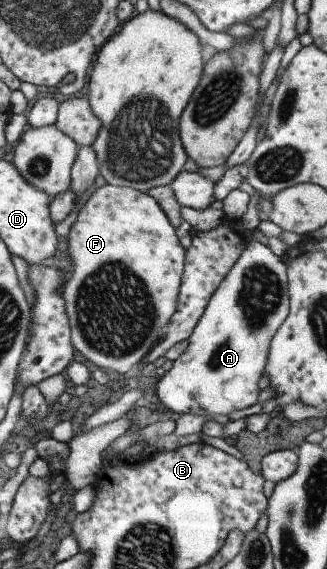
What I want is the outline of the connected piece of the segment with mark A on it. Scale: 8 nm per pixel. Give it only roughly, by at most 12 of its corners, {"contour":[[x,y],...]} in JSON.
{"contour":[[252,239],[156,384],[161,407],[258,401],[291,312],[288,264]]}

